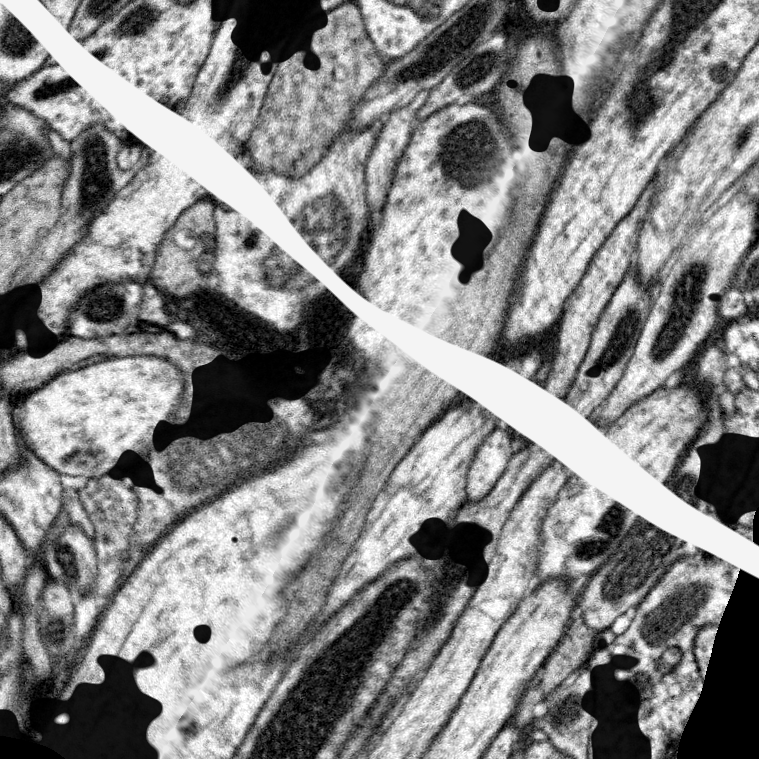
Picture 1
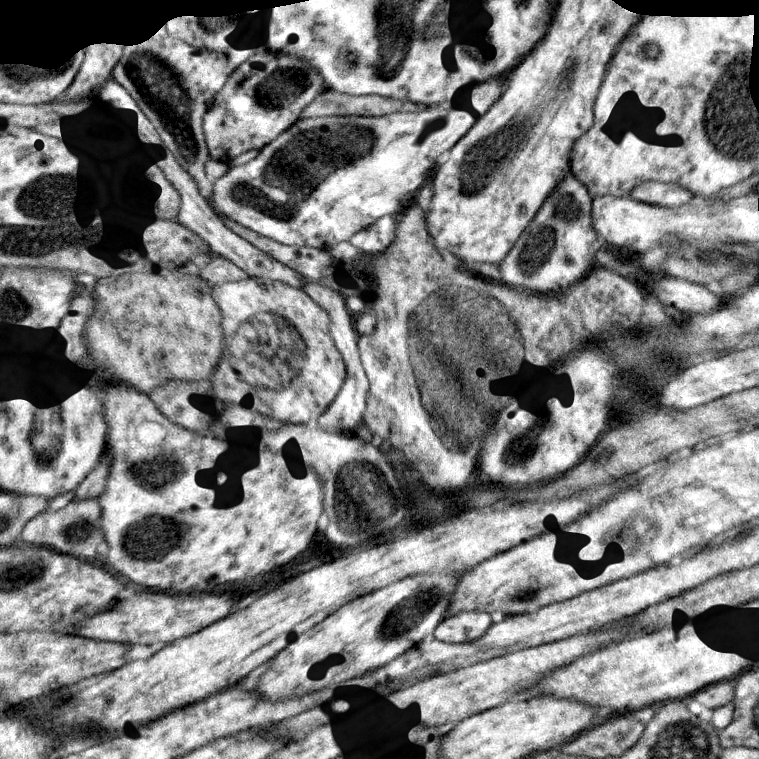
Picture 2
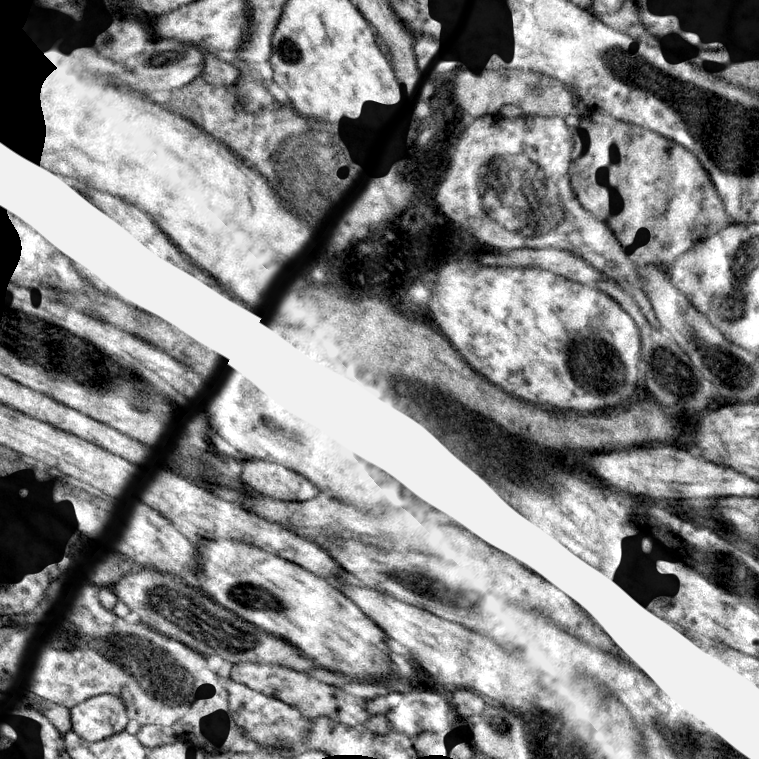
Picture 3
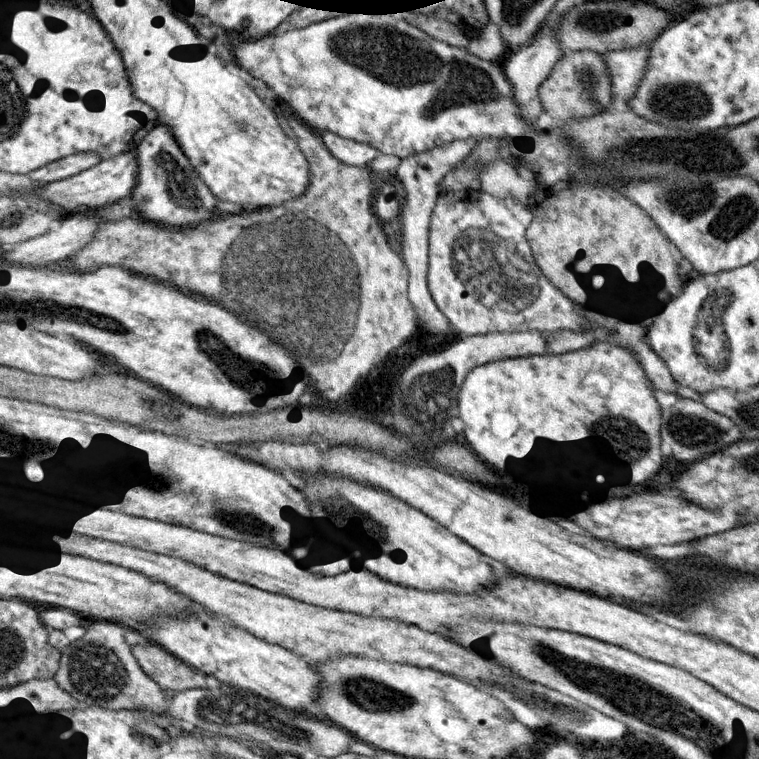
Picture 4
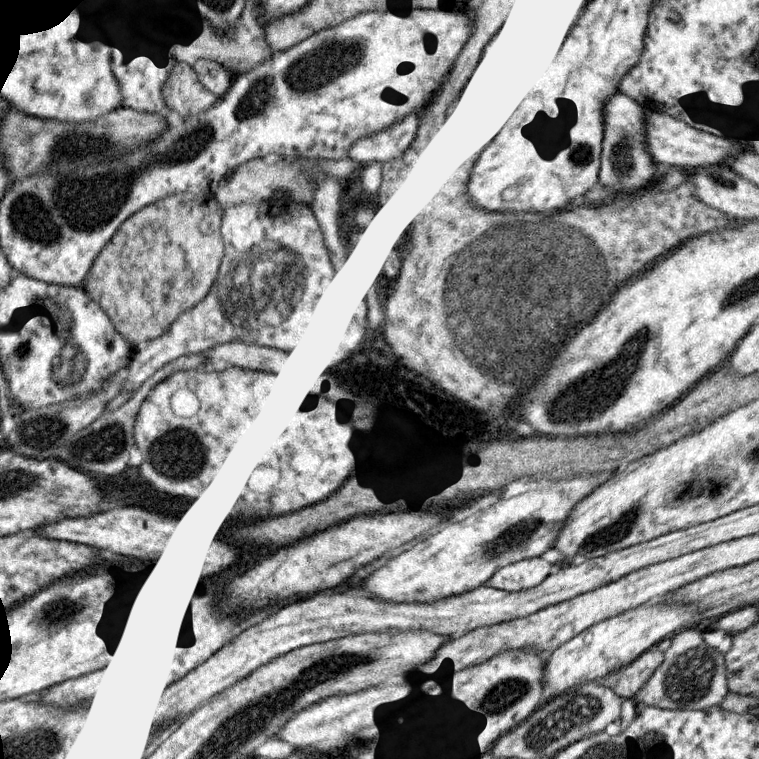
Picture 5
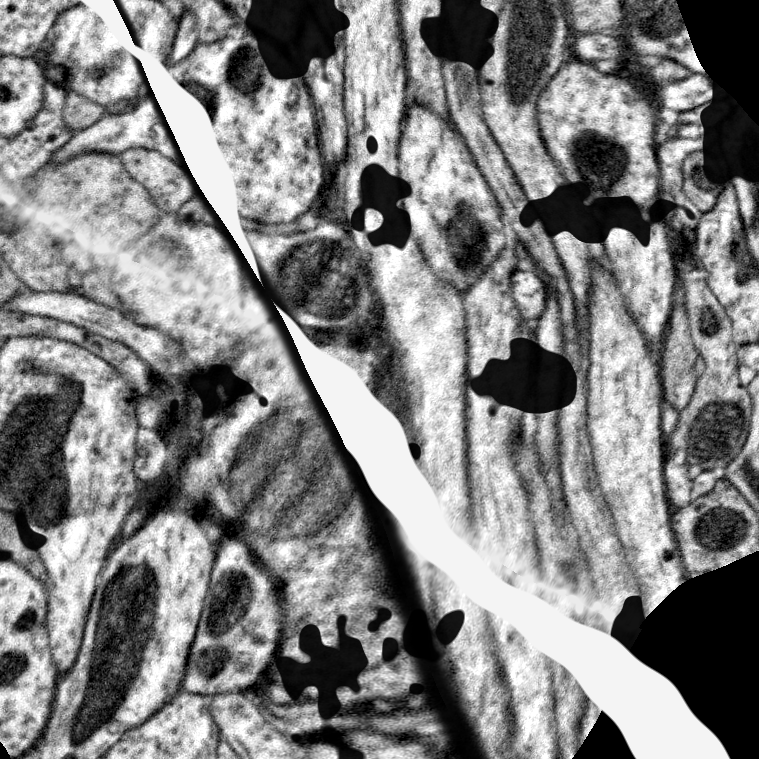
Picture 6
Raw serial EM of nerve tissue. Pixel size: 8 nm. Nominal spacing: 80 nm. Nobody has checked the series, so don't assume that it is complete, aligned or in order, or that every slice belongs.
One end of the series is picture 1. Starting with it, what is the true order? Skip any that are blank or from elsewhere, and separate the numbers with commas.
1, 3, 5, 4, 2, 6

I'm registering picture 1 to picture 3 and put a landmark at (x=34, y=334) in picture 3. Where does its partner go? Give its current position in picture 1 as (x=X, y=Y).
(x=276, y=749)

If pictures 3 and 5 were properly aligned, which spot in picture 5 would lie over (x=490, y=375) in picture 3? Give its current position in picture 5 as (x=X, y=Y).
(x=310, y=497)

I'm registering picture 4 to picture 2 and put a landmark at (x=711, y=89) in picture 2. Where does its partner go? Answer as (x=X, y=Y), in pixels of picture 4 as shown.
(x=18, y=88)

